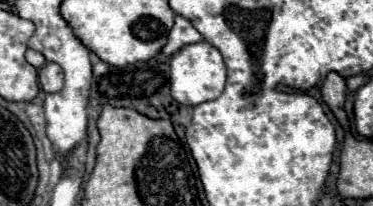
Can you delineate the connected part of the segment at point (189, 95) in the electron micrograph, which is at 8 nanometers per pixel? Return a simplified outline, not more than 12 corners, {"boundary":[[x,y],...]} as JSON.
{"boundary":[[207,41],[171,55],[171,95],[183,105],[217,99],[225,61]]}

